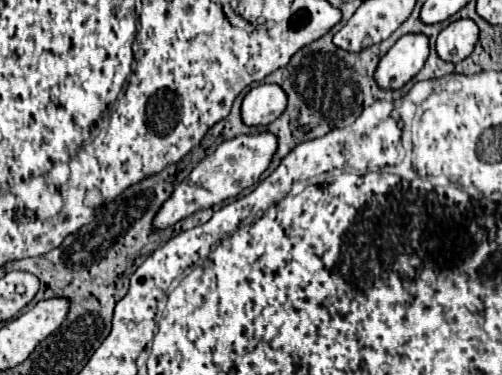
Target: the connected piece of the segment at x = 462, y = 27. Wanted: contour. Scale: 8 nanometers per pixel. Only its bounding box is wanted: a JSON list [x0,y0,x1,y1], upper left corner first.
[436,18,478,64]

